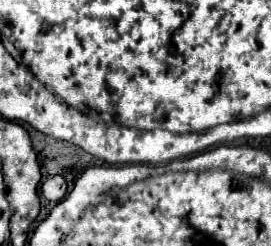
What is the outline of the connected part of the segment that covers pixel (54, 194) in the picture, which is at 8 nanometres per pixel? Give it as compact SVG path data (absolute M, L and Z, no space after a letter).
M62 175L50 177L42 183L42 195L50 201L60 201L66 195L66 181Z

